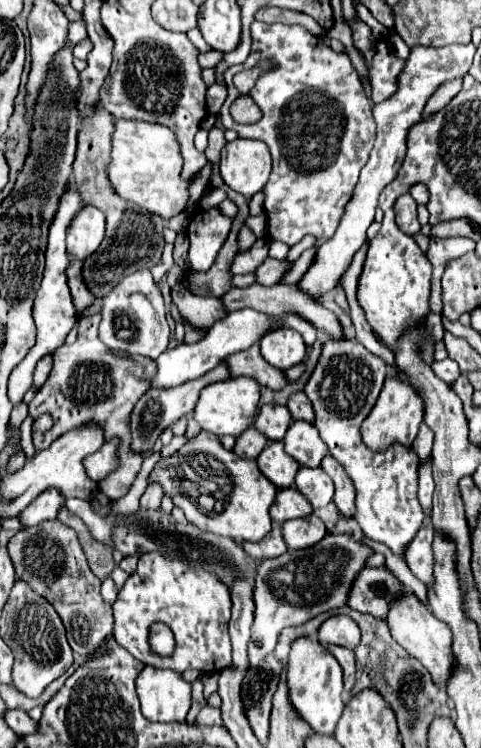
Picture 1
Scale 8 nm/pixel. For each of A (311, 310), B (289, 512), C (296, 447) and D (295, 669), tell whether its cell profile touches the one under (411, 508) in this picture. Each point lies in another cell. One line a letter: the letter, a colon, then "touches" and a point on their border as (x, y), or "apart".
A: touches (338, 338)
B: apart
C: touches (321, 437)
D: apart

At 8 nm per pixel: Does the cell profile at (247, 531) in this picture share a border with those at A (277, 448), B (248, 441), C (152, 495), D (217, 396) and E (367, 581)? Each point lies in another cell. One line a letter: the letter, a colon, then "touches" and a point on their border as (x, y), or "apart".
A: touches (265, 475)
B: touches (242, 456)
C: touches (159, 484)
D: touches (210, 432)
E: apart

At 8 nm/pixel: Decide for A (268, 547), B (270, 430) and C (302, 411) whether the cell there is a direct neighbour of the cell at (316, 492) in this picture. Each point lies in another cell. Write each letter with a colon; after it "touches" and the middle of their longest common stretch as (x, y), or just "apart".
A: apart
B: apart
C: apart

